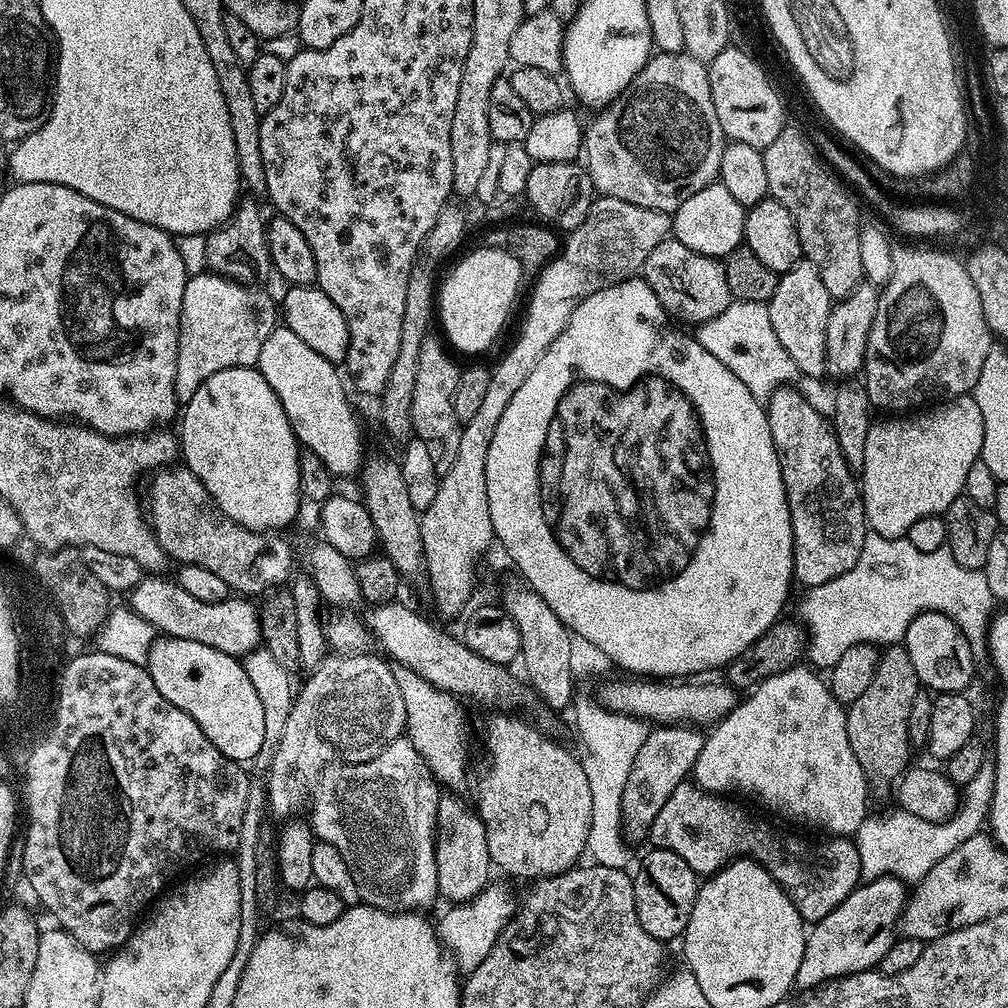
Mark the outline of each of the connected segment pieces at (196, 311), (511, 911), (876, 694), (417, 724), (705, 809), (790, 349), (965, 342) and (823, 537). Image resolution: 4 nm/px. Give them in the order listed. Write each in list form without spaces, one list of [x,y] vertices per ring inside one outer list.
[[[207,270],[199,275],[189,275],[186,294],[182,294],[182,314],[180,315],[180,349],[178,350],[178,370],[176,371],[177,401],[187,402],[194,398],[198,386],[206,382],[218,370],[231,368],[251,368],[259,365],[262,342],[278,324],[278,308],[259,287],[235,284],[225,276],[217,276]]]
[[[490,882],[473,900],[467,900],[464,904],[453,904],[445,909],[440,916],[440,924],[438,920],[435,925],[436,934],[455,967],[461,973],[467,974],[473,972],[490,954],[500,931],[516,915],[518,900],[512,897],[512,892],[506,885]]]
[[[898,643],[885,647],[880,652],[874,682],[866,686],[862,698],[847,705],[846,731],[849,734],[850,746],[853,747],[867,779],[873,785],[891,785],[899,781],[909,767],[908,759],[914,755],[914,749],[908,742],[910,706],[921,690],[922,685],[914,670],[914,662],[910,662],[903,643]]]
[[[401,671],[396,681],[406,702],[407,739],[422,754],[437,784],[448,790],[460,790],[456,788],[468,780],[468,720],[461,701],[453,693],[426,682],[417,672]]]
[[[695,782],[679,784],[674,794],[666,798],[666,806],[658,810],[658,818],[654,818],[650,826],[648,840],[651,847],[674,850],[674,854],[678,854],[678,858],[686,861],[686,866],[690,866],[690,870],[694,870],[700,878],[707,878],[713,872],[719,872],[733,860],[747,858],[758,862],[780,883],[782,890],[790,898],[790,902],[794,902],[798,914],[805,922],[826,918],[826,914],[830,914],[830,910],[841,904],[861,883],[859,852],[849,837],[829,835],[824,838],[828,840],[803,840],[800,836],[791,836],[790,833],[751,816],[746,809],[739,808],[734,801],[728,799],[732,798],[707,792]]]
[[[807,262],[796,264],[790,271],[777,279],[776,289],[768,299],[770,326],[782,342],[782,350],[794,362],[797,373],[803,376],[820,376],[828,372],[826,354],[826,322],[830,318],[833,306],[832,295],[822,286],[818,270]]]
[[[893,247],[893,270],[879,289],[874,324],[866,342],[862,380],[873,409],[916,410],[929,402],[967,396],[975,389],[986,358],[994,351],[994,337],[982,314],[982,301],[970,282],[967,263],[940,248]]]
[[[785,386],[769,396],[766,411],[792,511],[792,574],[809,589],[846,574],[858,562],[866,521],[861,485],[842,454],[842,446],[838,446],[831,419],[816,412],[815,406],[792,387],[796,386]]]

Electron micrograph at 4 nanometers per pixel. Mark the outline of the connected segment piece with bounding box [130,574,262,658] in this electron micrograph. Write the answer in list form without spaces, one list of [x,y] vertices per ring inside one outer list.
[[[148,574],[130,593],[131,611],[150,622],[157,633],[165,637],[186,638],[202,642],[222,653],[243,658],[261,645],[260,616],[257,607],[249,599],[229,596],[219,603],[204,603],[190,595],[175,580],[167,580],[164,574]]]

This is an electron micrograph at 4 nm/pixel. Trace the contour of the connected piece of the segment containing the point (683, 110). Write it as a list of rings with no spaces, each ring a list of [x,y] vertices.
[[[685,51],[653,55],[623,94],[597,116],[600,117],[592,125],[587,125],[582,160],[592,187],[600,196],[617,196],[634,206],[675,214],[686,198],[698,194],[698,190],[719,177],[726,137],[722,126],[718,126],[718,114],[714,114],[705,61],[696,60]]]

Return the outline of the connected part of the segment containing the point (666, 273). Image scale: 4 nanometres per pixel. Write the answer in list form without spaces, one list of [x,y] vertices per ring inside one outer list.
[[[675,238],[658,242],[658,246],[650,250],[650,258],[646,258],[642,269],[642,279],[650,286],[650,290],[654,290],[669,317],[681,325],[702,325],[722,314],[722,310],[726,310],[726,306],[733,301],[730,286],[726,286],[723,263],[717,257],[703,256],[690,250],[690,246],[682,246],[682,242]]]

